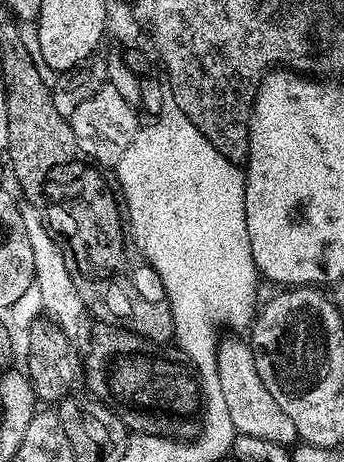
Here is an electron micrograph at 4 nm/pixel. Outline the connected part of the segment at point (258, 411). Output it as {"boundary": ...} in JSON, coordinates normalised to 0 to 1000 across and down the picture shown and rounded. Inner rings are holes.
{"boundary":[[[648,734],[637,742],[634,807],[640,810],[640,844],[651,844],[651,872],[663,879],[663,896],[674,896],[683,937],[718,935],[823,965],[852,963],[869,950],[860,922],[849,922],[849,905],[837,905],[837,896],[814,887],[802,861],[791,861],[791,853],[779,853],[770,840],[744,838],[750,818],[744,784],[727,747],[712,734]]]}

